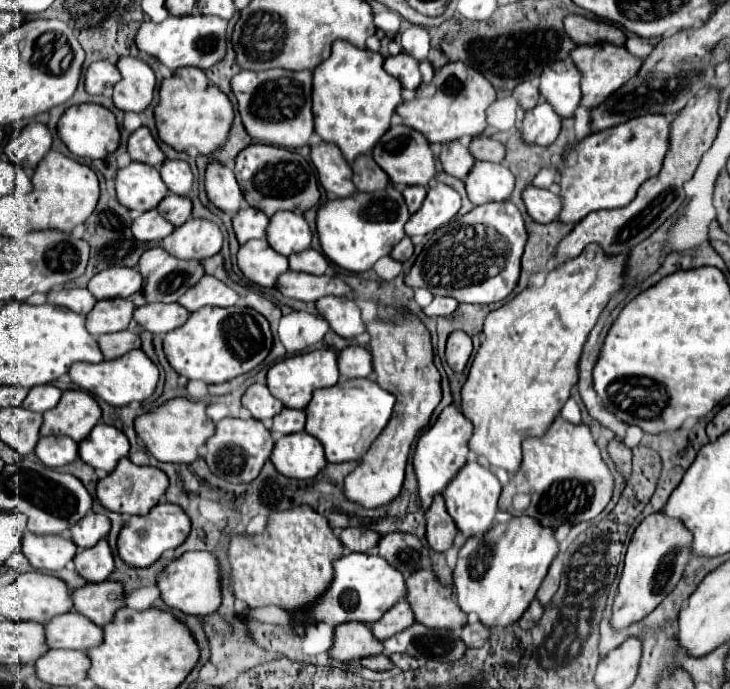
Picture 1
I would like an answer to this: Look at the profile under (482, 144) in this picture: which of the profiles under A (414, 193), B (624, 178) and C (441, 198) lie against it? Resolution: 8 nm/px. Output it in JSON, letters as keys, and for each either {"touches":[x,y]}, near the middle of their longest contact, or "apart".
{"A":"apart","B":"apart","C":"apart"}

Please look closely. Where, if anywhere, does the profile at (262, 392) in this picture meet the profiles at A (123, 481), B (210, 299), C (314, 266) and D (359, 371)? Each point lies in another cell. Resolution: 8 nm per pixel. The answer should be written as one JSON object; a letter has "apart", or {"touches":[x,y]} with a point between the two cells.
{"A":"apart","B":"apart","C":"apart","D":"apart"}

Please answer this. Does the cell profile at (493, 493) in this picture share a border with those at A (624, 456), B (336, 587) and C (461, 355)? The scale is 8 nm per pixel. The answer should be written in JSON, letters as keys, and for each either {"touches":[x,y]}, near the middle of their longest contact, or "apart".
{"A":"apart","B":"apart","C":"apart"}

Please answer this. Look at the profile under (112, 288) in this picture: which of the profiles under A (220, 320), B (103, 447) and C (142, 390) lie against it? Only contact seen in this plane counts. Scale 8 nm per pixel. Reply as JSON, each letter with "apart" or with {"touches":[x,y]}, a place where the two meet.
{"A":"apart","B":"apart","C":"apart"}

